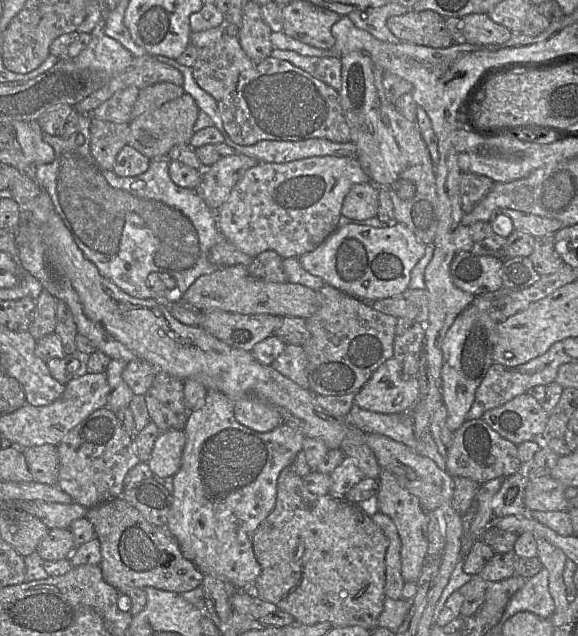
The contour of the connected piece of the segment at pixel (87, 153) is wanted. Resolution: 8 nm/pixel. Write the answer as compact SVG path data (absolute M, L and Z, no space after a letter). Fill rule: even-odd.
M92 113L81 115L77 130L68 139L42 132L43 140L53 147L55 158L51 163L35 167L32 176L48 192L74 241L103 277L138 299L163 300L166 303L181 301L182 294L199 277L217 270L209 261L209 252L224 238L218 228L215 212L207 206L196 188L182 188L172 181L169 176L170 160L166 157L151 159L148 170L133 177L119 177L114 170L101 168L90 150L91 119ZM153 272L168 272L176 279L177 287L164 294L153 292L147 285L147 277Z

